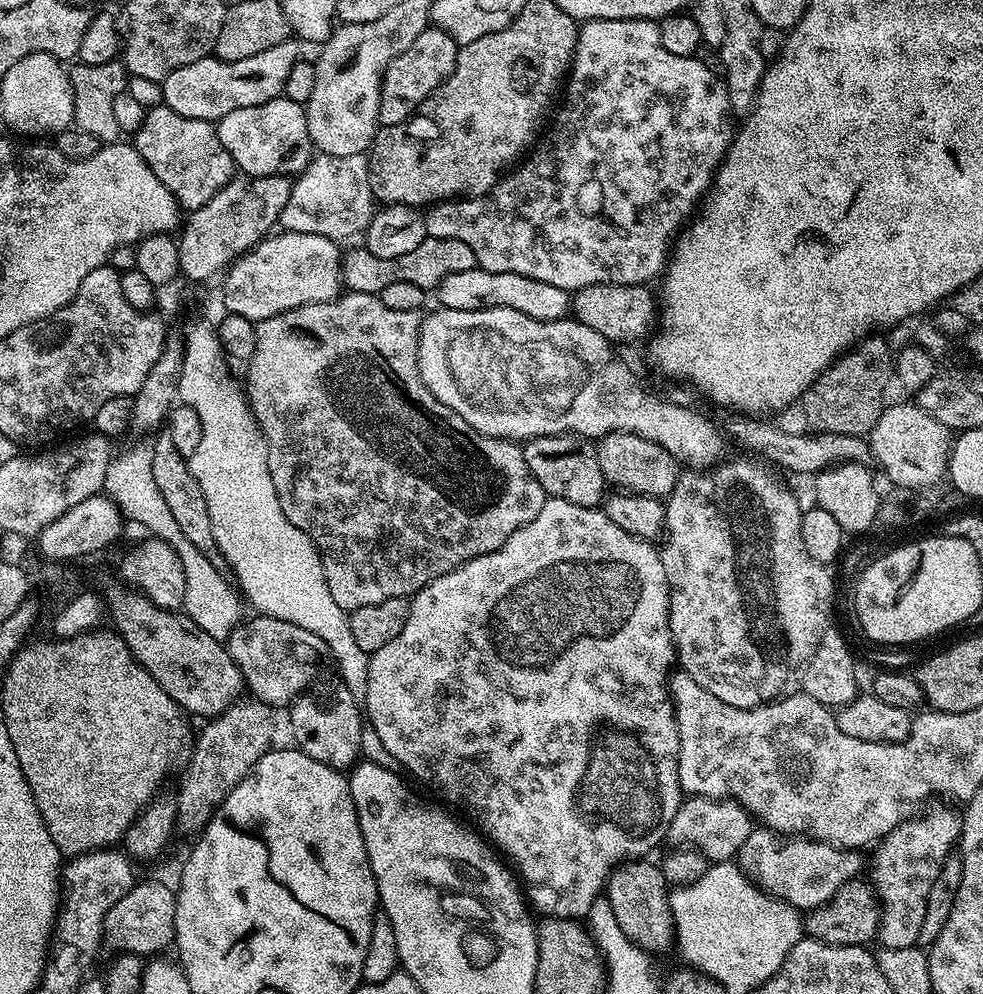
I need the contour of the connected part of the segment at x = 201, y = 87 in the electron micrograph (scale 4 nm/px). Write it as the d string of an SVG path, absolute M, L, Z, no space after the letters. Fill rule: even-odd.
M289 38L278 42L278 46L270 46L270 50L262 50L262 54L254 54L254 58L242 58L238 62L217 60L215 55L202 58L198 62L190 62L190 66L178 66L162 82L164 89L163 107L182 114L182 118L198 118L209 122L219 122L230 110L242 110L242 106L262 106L262 102L277 100L284 95L286 77L290 69L302 59L301 41Z

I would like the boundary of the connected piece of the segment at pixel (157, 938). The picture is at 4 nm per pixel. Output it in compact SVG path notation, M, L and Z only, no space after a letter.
M141 879L125 896L114 902L114 910L106 914L103 943L113 948L113 953L129 952L135 956L151 957L160 954L164 947L176 938L176 892L168 889L160 880Z

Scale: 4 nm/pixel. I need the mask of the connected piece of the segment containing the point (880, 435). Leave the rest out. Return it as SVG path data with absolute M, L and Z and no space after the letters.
M914 402L889 403L870 433L870 456L880 463L882 471L896 488L919 490L931 484L940 484L948 470L948 458L952 455L953 433L938 418L930 418Z

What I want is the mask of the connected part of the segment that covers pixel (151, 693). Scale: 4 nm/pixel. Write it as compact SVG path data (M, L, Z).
M93 630L79 632L76 636L51 638L52 640L46 641L45 644L29 643L17 652L3 673L5 676L2 716L6 722L6 730L10 734L14 754L18 754L22 774L34 794L34 802L42 814L45 826L48 827L50 838L54 838L54 846L58 846L60 855L64 858L75 858L87 852L96 852L99 848L110 848L117 842L123 841L124 831L136 821L136 816L152 801L152 797L161 791L160 783L167 778L168 771L176 763L178 763L177 765L181 763L190 744L188 724L184 721L186 716L180 705L175 704L170 698L170 694L166 694L166 690L162 690L162 686L158 686L156 679L134 659L121 636L116 635L112 630L100 631Z

